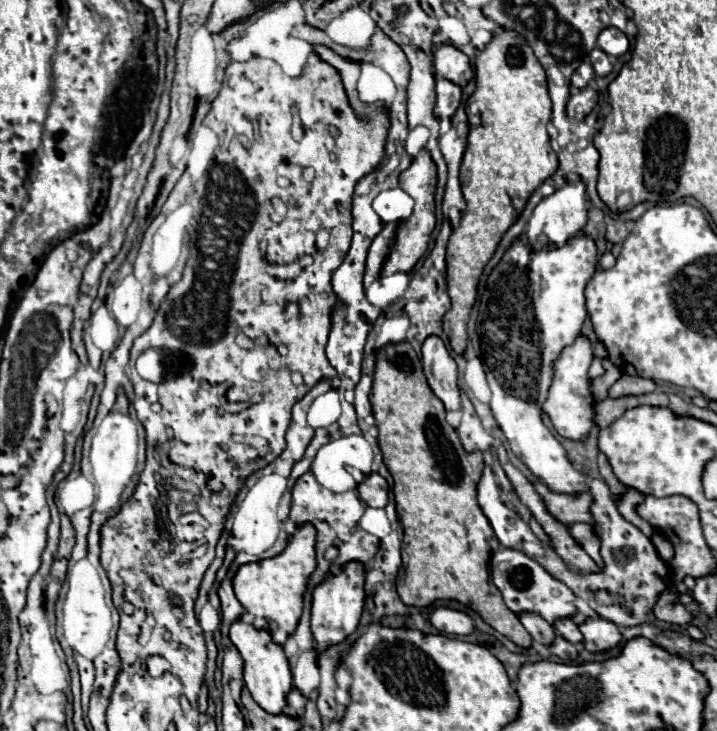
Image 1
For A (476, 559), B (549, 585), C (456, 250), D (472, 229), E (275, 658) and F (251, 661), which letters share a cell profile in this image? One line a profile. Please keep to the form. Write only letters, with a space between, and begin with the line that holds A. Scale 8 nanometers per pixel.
A
B
C D
E F

